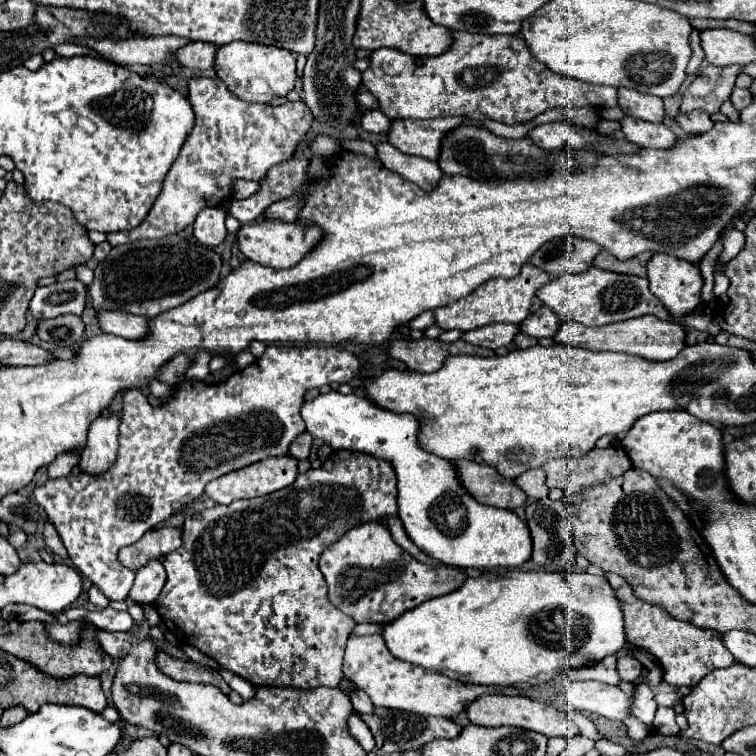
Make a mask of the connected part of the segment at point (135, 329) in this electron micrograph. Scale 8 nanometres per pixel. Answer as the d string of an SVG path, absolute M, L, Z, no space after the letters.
M109 311L109 313L99 313L97 315L99 325L105 333L131 339L131 341L141 341L149 335L149 321L147 317L135 317L131 313L119 313L119 311Z

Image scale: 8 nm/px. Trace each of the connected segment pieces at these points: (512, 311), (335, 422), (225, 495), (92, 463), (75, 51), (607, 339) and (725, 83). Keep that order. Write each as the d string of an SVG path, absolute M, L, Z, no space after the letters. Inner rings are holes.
M525 263L519 277L515 279L491 279L479 285L475 291L469 295L435 309L435 323L447 331L447 329L461 329L461 331L471 331L489 323L513 323L519 325L523 323L529 315L533 315L543 303L537 299L535 291L543 287L545 283L551 281L551 275L545 273L543 269L537 269L531 263Z
M339 391L319 393L311 401L303 401L301 417L309 427L313 437L327 441L333 449L351 449L361 453L371 453L375 457L391 459L397 473L399 487L399 519L411 541L427 555L455 567L475 567L475 569L491 569L491 567L519 567L531 559L531 535L527 533L527 525L513 513L505 509L495 509L489 505L479 505L467 491L459 487L459 479L453 477L455 469L451 461L443 457L435 457L433 453L423 453L423 449L415 443L415 417L395 415L391 411L383 411L373 405L369 399L359 395L341 395Z
M291 455L285 457L269 457L263 461L257 461L255 465L243 467L239 471L231 471L211 483L207 483L205 493L215 499L219 505L229 505L235 499L251 499L251 497L261 497L265 493L273 493L277 489L283 489L287 485L291 485L297 477L297 459Z
M119 413L101 415L97 417L89 431L87 431L87 443L83 447L83 455L79 461L81 471L85 473L103 473L107 471L113 461L119 447Z
M66 43L61 44L53 48L58 56L61 57L72 57L76 55L87 55L91 57L95 57L98 59L102 59L99 54L95 53L92 49L89 49L85 46L75 44L75 43Z
M643 315L631 321L619 321L615 325L603 325L603 327L585 327L575 321L565 321L561 323L555 335L555 341L591 349L591 351L619 351L619 353L629 353L649 361L665 361L665 359L677 357L677 353L685 347L685 335L687 335L685 327L675 321L659 319L655 315Z
M731 65L727 69L717 69L717 67L705 67L691 87L683 95L683 103L679 107L681 113L691 113L695 109L703 109L707 113L719 111L719 107L729 99L735 79L741 73L741 67Z

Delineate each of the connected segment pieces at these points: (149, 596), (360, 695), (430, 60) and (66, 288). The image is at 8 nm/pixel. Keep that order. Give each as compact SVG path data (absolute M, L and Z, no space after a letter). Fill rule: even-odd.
M159 559L149 561L145 567L141 567L137 571L135 583L129 591L129 597L135 603L153 603L155 597L159 595L159 589L163 589L163 581L165 581L165 573L163 573L163 565Z
M353 691L351 693L351 703L353 703L353 707L355 707L355 711L357 713L373 713L373 709L375 709L375 705L371 703L371 699L363 693L363 691Z
M453 31L453 45L449 51L437 57L415 57L403 53L399 49L377 49L371 55L371 65L363 71L363 85L379 99L381 111L389 119L433 119L433 117L449 117L449 115L465 115L479 111L499 123L515 125L527 123L539 113L547 109L559 107L559 91L561 91L561 107L577 109L577 107L615 107L617 105L617 89L605 85L591 85L579 79L559 75L547 69L541 61L537 61L521 35L475 35Z
M79 279L55 281L39 287L31 299L29 311L39 321L43 317L59 317L65 313L81 315L87 301L87 287Z

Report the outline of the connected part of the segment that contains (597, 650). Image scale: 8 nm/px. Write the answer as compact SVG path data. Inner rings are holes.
M507 571L507 573L483 573L477 579L467 579L463 587L459 587L455 593L447 593L435 599L429 599L425 603L421 603L419 607L409 609L407 613L403 613L401 617L397 617L397 621L391 621L387 625L383 625L381 631L387 649L391 651L393 657L401 659L401 661L409 661L413 665L425 667L429 671L437 671L441 675L447 675L449 679L461 681L461 683L473 683L473 685L541 685L551 681L555 675L559 675L565 669L577 669L577 667L585 667L591 663L601 661L607 655L617 653L621 647L625 647L627 637L623 633L623 611L619 601L615 601L613 589L611 585L605 581L605 577L595 577L589 573L547 573L547 571Z

